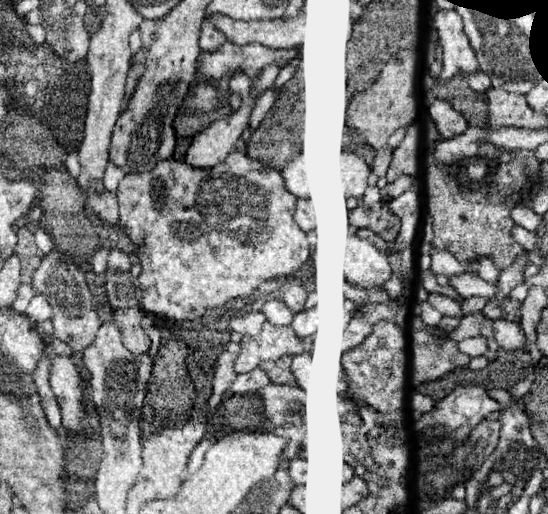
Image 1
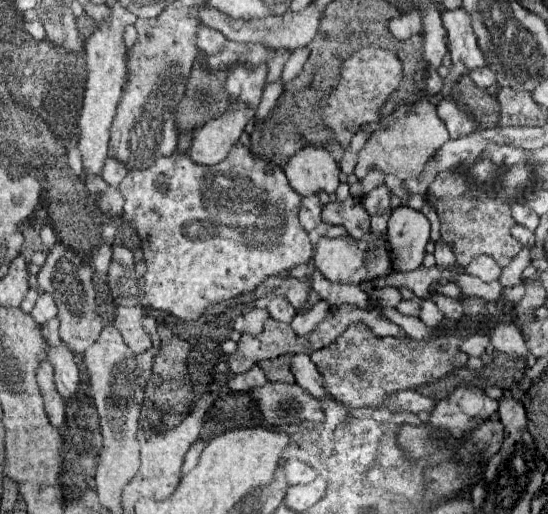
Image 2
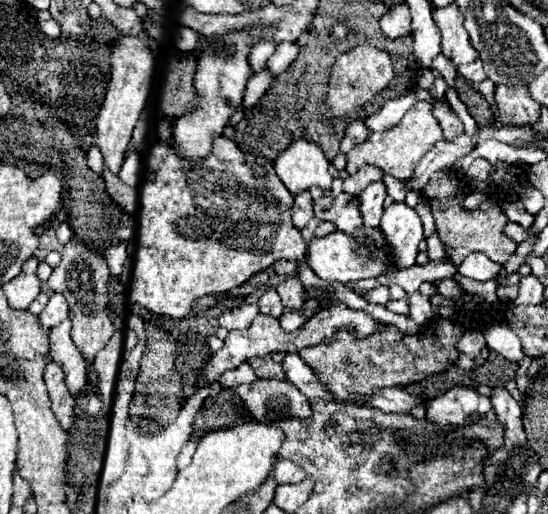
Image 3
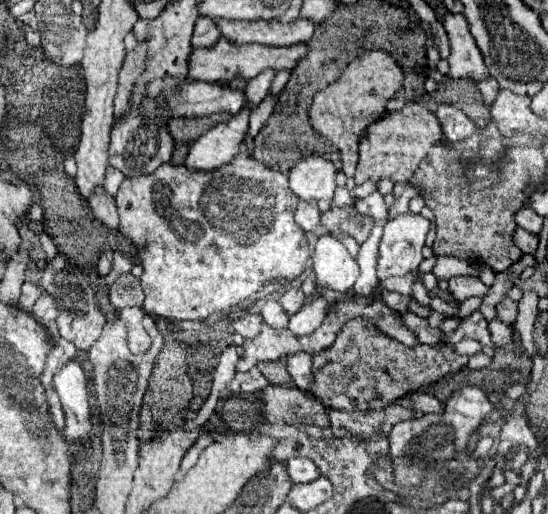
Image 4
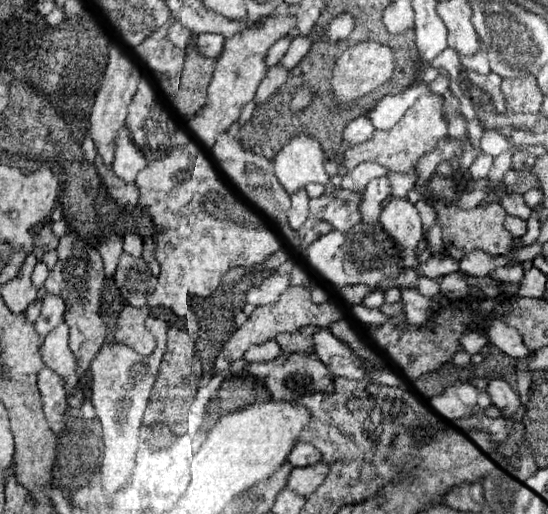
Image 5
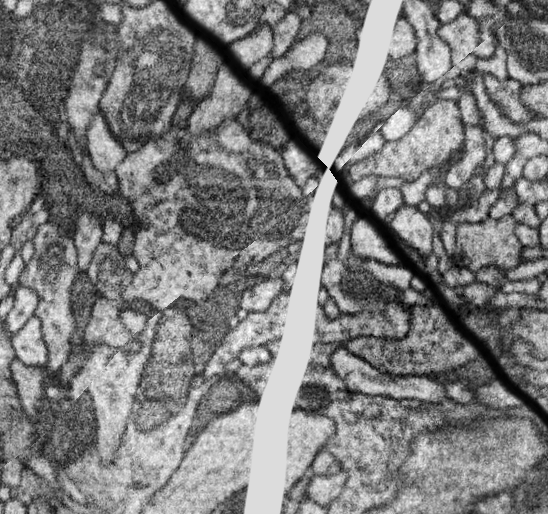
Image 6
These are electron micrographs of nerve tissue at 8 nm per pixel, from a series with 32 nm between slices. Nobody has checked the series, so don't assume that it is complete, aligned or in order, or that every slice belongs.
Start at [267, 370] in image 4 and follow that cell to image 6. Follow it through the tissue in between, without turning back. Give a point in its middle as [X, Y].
[316, 356]

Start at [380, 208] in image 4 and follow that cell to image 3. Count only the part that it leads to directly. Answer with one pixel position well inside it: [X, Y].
[371, 200]

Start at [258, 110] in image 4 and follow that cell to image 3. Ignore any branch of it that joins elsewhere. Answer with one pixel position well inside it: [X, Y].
[258, 85]

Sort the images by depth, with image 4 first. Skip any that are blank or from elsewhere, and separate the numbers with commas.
4, 1, 2, 3, 5, 6

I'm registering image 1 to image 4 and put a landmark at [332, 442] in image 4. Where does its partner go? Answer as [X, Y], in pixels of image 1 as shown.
[367, 443]

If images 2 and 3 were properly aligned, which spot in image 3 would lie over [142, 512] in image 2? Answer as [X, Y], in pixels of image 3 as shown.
[134, 511]

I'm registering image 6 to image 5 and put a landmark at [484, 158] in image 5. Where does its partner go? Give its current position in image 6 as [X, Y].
[496, 166]

